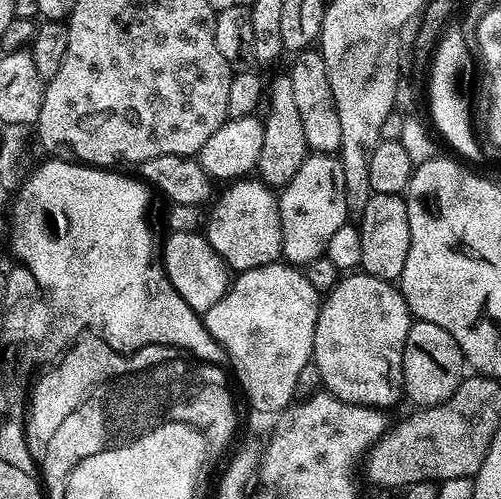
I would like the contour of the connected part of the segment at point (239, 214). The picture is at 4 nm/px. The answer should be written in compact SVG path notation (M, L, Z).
M237 179L222 189L225 190L222 191L221 198L219 193L216 200L212 202L213 210L207 213L207 220L203 225L205 238L211 243L211 247L215 247L215 251L233 271L278 264L282 260L283 251L283 227L278 194L260 179Z

